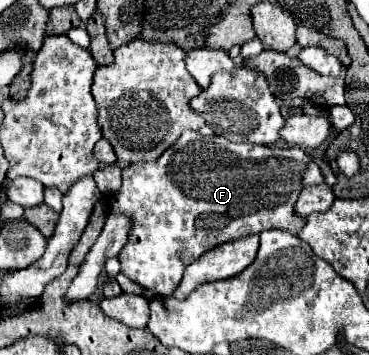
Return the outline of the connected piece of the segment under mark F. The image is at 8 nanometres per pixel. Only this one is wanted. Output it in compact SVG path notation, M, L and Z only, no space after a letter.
M184 132L174 146L170 146L158 160L154 162L138 162L138 164L130 164L122 170L122 190L118 194L112 194L108 198L108 204L110 204L110 210L112 212L124 212L128 214L132 220L134 220L134 228L130 232L130 238L128 238L128 244L120 250L120 264L122 264L122 274L128 276L130 280L138 282L142 288L150 288L154 292L158 292L160 296L168 298L172 296L172 292L176 290L176 286L180 284L180 278L182 278L182 272L184 268L194 262L198 256L202 256L206 250L212 250L214 246L218 244L224 244L224 242L230 242L230 240L236 240L236 238L244 238L244 236L250 236L250 234L260 234L264 230L286 230L286 232L292 232L292 234L298 234L304 226L304 220L294 214L294 202L300 194L300 190L308 184L322 184L324 182L324 174L322 170L314 164L314 160L302 150L302 148L276 148L276 146L258 146L258 144L250 144L250 142L240 142L240 144L234 144L234 142L228 142L226 138L222 136L202 136L200 132Z

